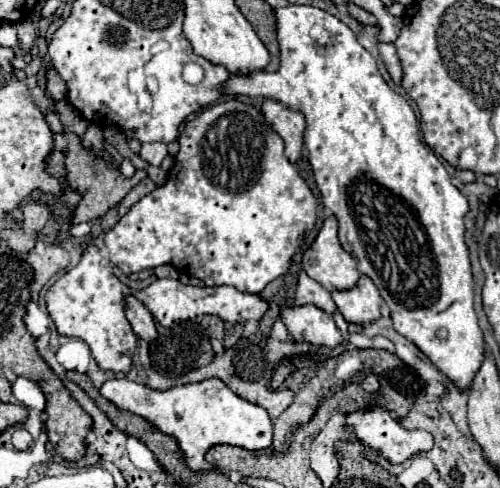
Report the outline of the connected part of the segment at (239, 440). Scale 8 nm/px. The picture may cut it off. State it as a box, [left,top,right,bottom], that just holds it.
[100,378,272,472]

